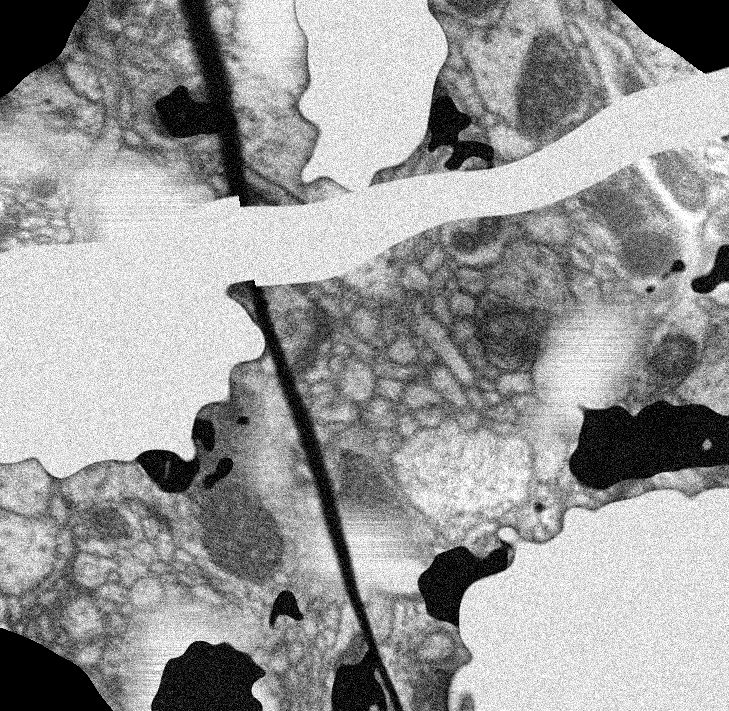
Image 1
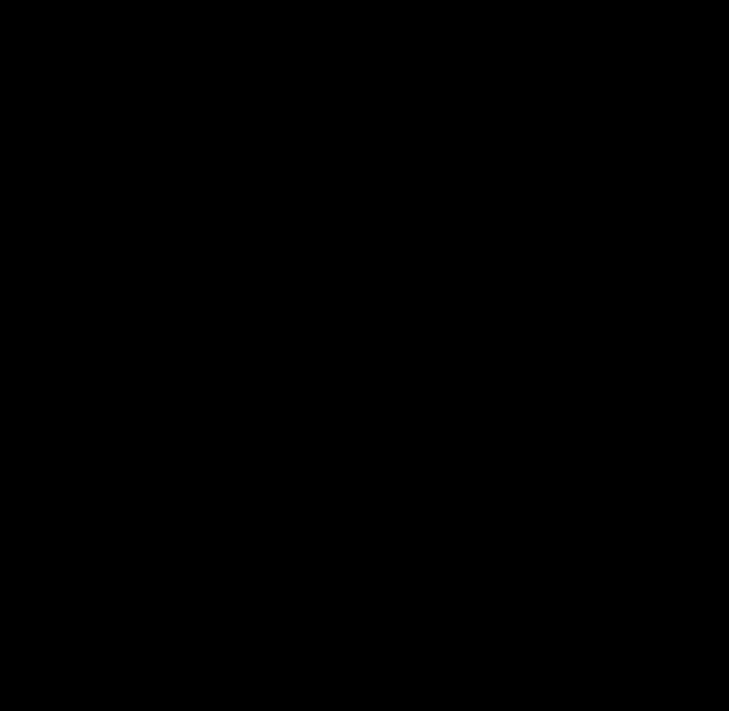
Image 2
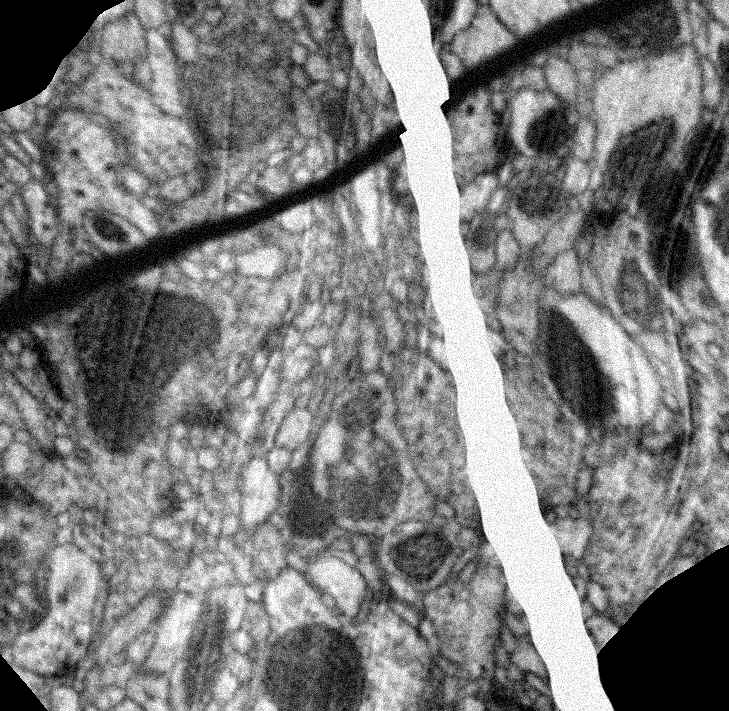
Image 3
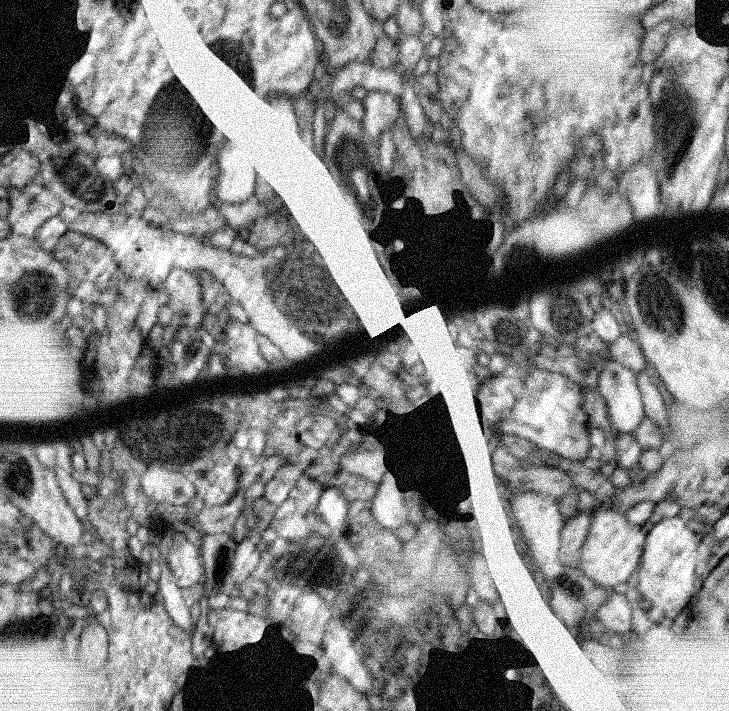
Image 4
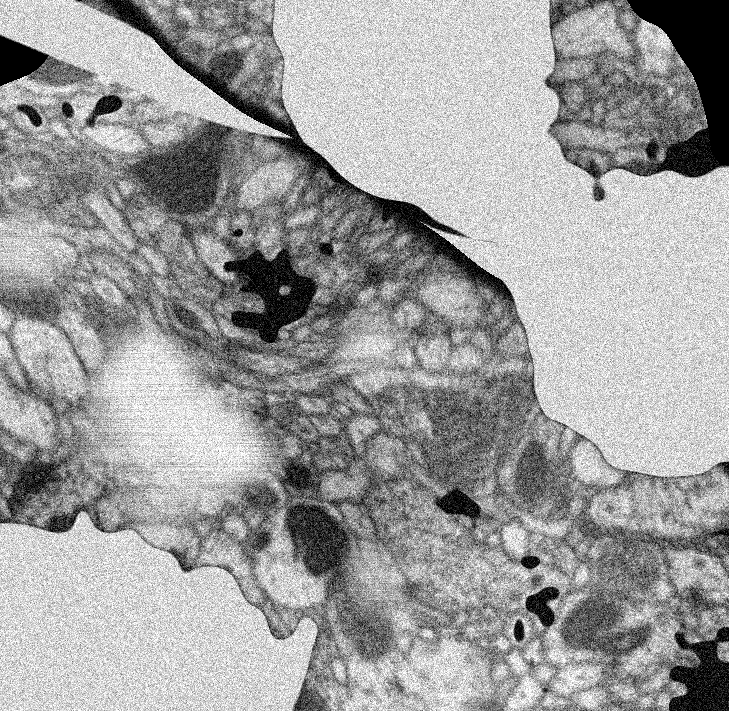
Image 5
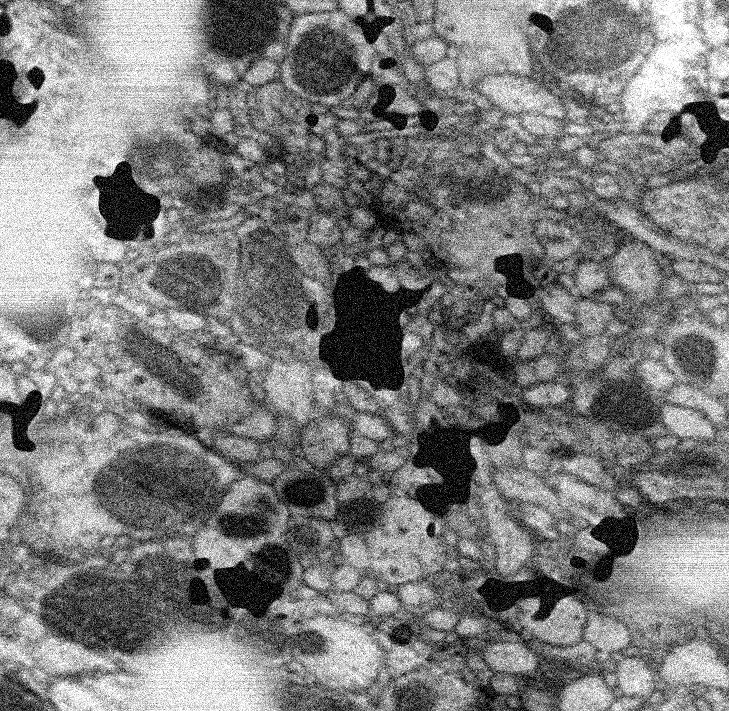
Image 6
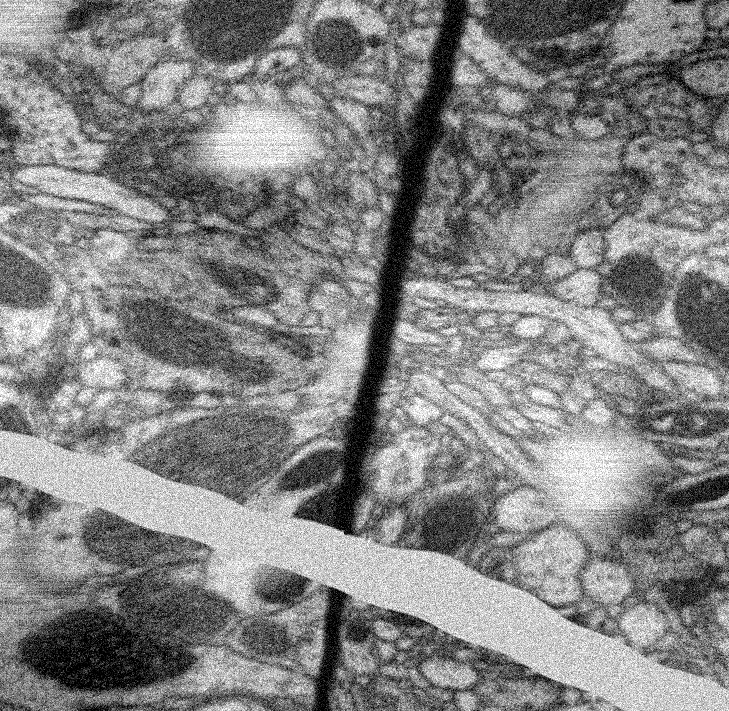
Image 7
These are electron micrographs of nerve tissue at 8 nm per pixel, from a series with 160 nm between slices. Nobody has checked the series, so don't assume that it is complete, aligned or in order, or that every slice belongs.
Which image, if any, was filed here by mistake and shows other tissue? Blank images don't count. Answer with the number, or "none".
none

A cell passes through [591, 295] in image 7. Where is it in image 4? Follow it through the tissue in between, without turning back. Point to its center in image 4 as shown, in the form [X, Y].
[247, 557]

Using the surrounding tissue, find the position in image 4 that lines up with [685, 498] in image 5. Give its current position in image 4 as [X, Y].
[251, 12]

